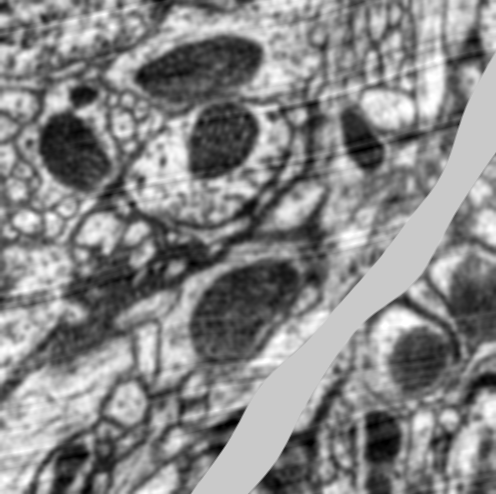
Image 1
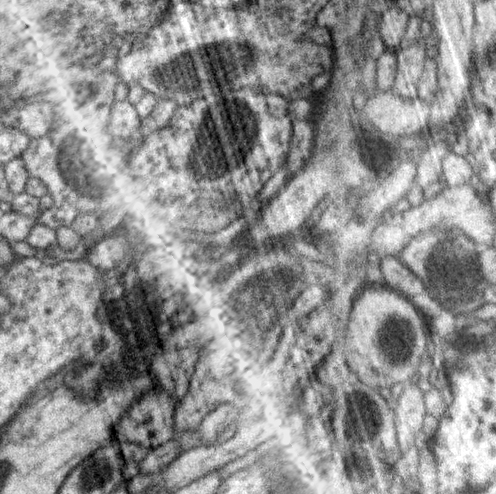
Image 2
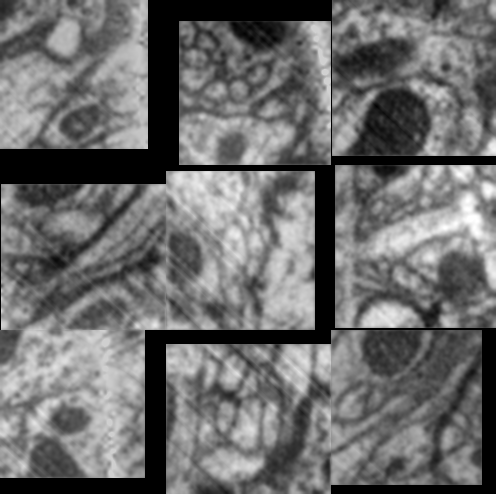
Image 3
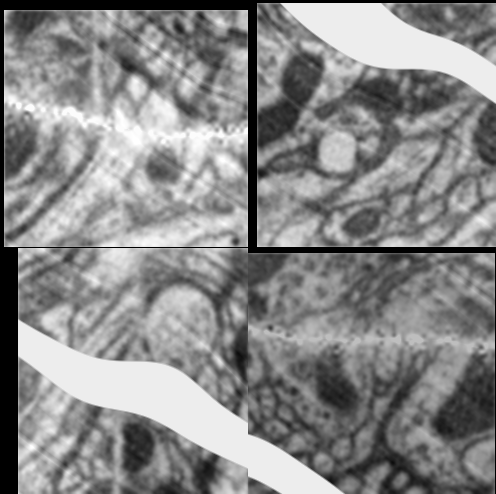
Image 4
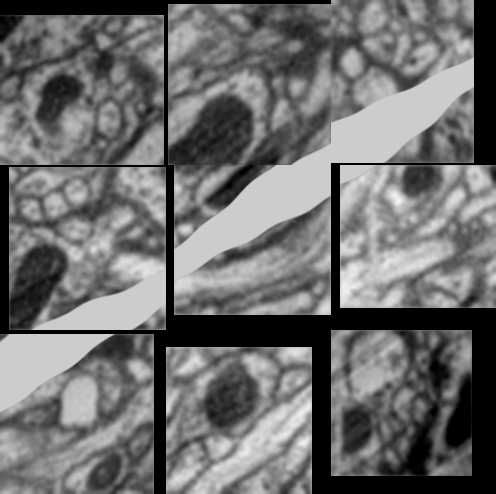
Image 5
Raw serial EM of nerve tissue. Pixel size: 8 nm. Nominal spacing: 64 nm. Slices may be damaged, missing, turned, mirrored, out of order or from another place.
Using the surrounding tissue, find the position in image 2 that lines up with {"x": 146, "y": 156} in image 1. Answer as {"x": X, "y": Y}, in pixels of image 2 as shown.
{"x": 151, "y": 154}

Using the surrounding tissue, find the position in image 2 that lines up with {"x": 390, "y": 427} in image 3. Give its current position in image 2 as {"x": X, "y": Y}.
{"x": 248, "y": 455}

